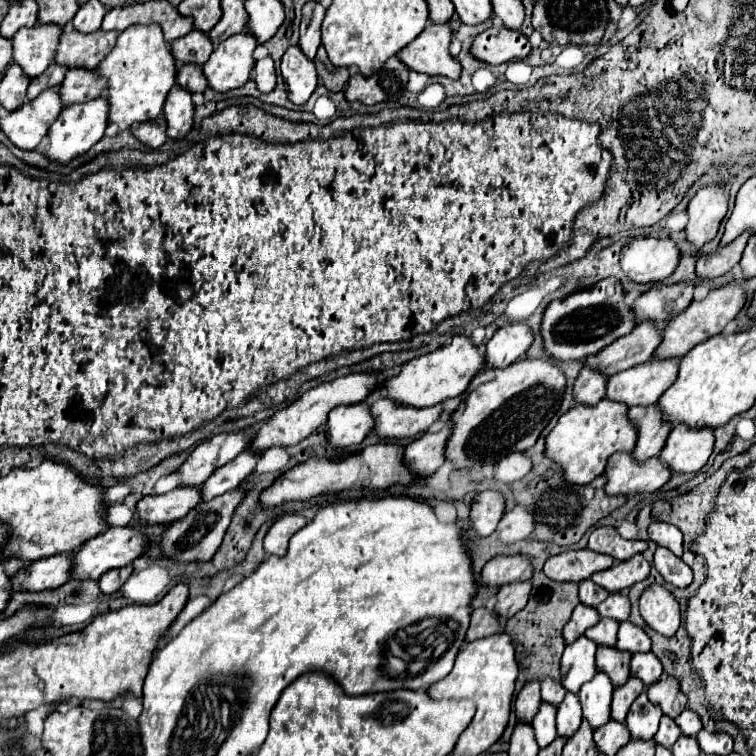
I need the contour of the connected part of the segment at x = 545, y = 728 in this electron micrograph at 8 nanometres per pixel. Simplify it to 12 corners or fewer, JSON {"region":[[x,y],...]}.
{"region":[[540,704],[532,720],[540,748],[556,738],[556,708]]}

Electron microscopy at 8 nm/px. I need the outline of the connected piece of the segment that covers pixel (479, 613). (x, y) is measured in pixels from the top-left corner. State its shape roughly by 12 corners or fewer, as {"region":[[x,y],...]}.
{"region":[[488,608],[472,612],[466,644],[492,636],[498,616]]}

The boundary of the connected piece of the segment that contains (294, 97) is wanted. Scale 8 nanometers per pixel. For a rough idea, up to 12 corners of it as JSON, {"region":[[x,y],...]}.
{"region":[[298,46],[282,56],[288,98],[308,102],[318,86],[314,62]]}

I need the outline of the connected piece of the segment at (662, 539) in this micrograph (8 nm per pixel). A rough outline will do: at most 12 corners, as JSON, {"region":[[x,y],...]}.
{"region":[[652,522],[650,540],[682,556],[682,532],[674,524]]}

